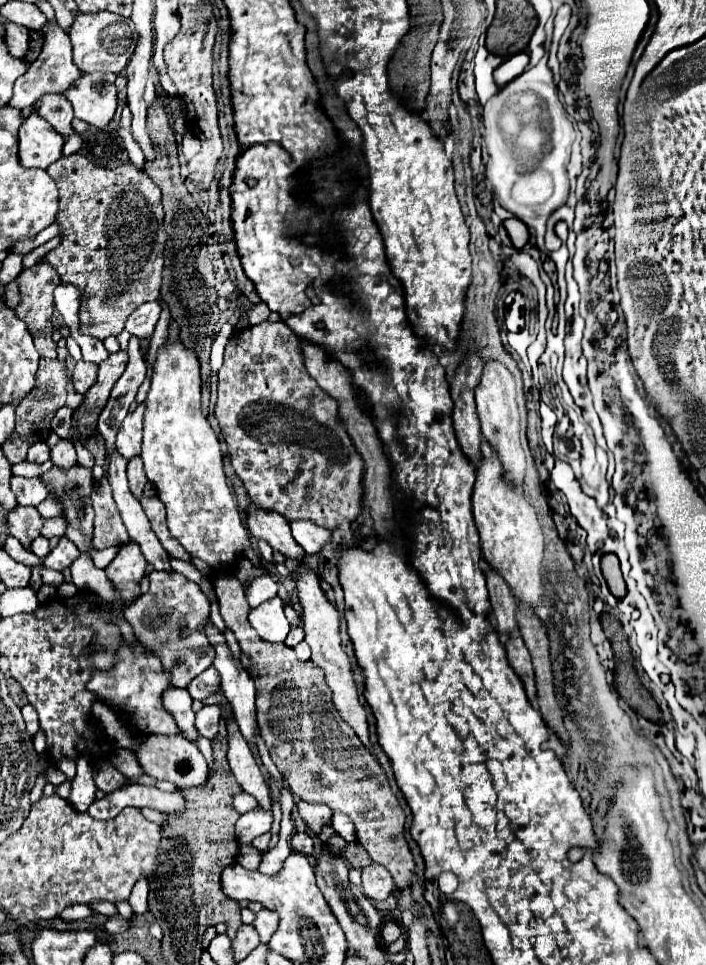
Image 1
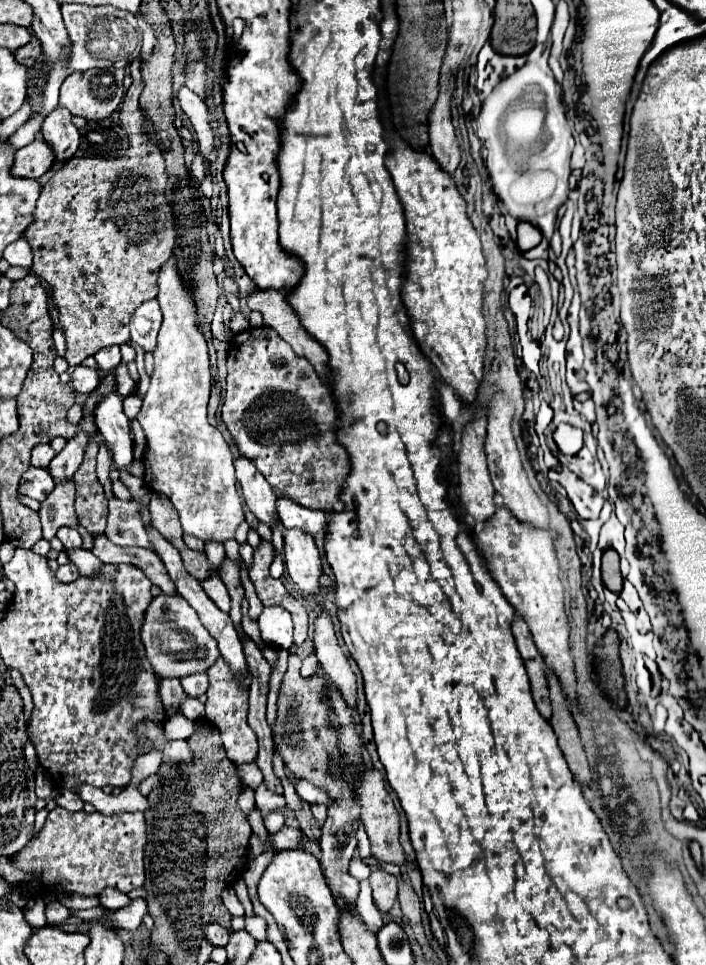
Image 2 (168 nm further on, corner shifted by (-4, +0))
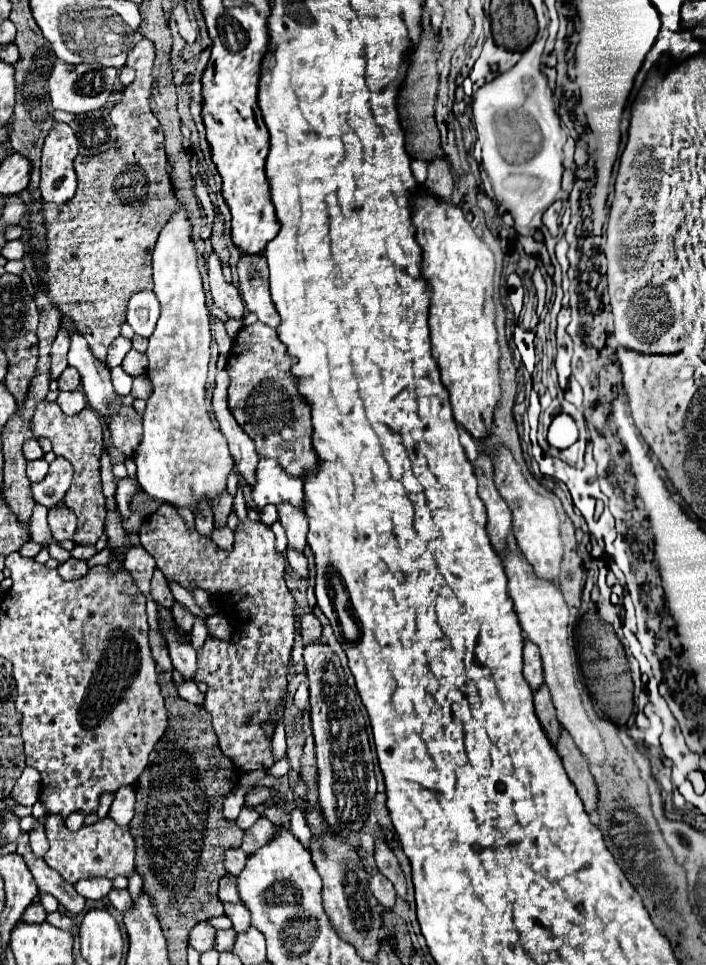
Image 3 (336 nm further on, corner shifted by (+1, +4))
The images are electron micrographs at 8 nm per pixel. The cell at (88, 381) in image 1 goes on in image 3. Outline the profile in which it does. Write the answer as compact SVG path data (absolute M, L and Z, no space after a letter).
M67 367L59 377L59 389L61 391L75 391L75 389L79 389L79 385L81 385L81 375L77 373L77 369Z

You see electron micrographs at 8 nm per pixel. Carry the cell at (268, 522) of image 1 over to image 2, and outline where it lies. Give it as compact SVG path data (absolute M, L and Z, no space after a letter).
M238 455L234 459L234 465L236 465L236 477L242 485L246 505L258 517L258 521L272 527L276 523L276 493L262 477L262 473L258 473L254 461Z

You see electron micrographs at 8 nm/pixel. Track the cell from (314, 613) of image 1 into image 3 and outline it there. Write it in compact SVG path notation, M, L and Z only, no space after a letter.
M279 505L279 521L287 533L289 547L303 553L307 547L307 515L291 505Z

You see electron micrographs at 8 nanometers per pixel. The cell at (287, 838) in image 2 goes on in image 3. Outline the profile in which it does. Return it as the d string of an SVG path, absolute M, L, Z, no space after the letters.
M259 817L259 821L245 831L245 837L243 837L243 845L241 849L251 855L255 853L259 847L267 845L273 837L277 835L277 825L271 823L267 817Z

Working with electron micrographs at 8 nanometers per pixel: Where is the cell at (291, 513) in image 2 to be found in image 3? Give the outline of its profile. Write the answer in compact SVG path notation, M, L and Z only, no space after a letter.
M261 459L257 465L257 483L253 487L253 501L257 503L257 507L265 507L267 503L271 505L283 505L289 503L297 509L305 509L305 493L303 493L303 481L297 477L289 477L273 459Z

